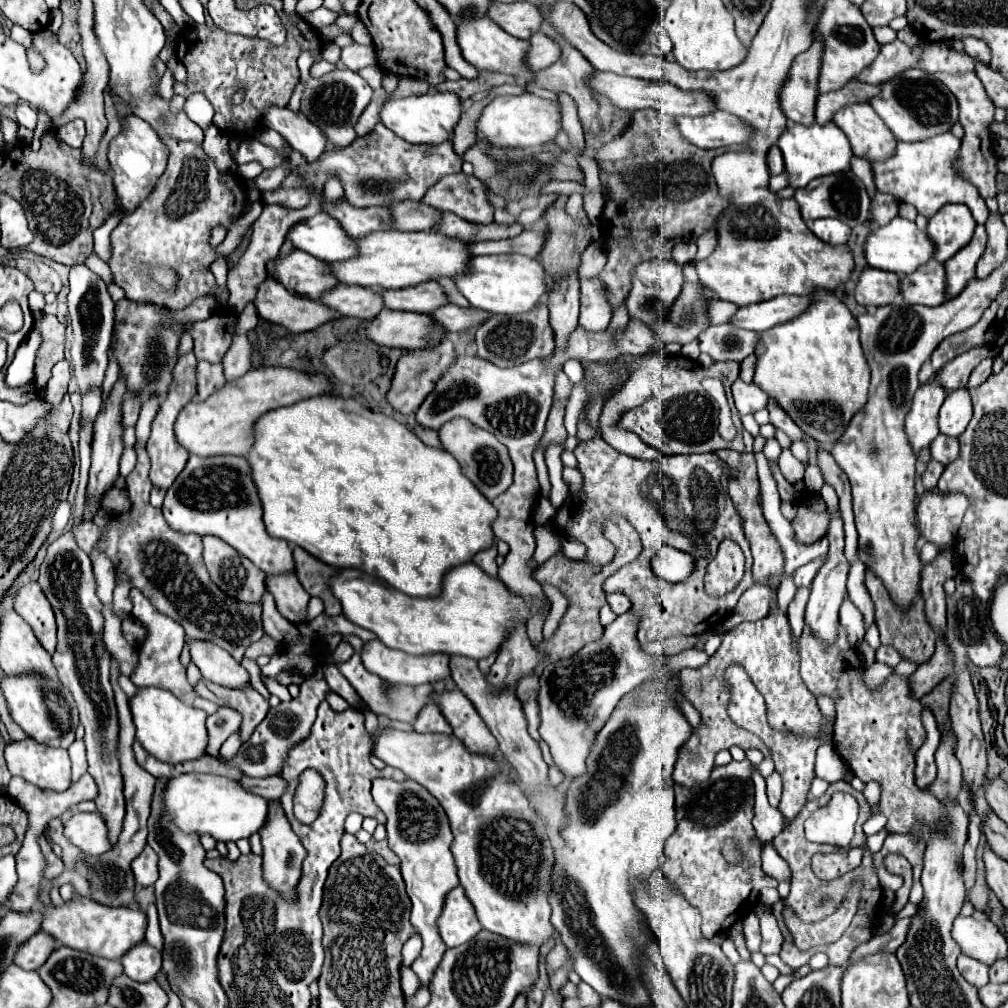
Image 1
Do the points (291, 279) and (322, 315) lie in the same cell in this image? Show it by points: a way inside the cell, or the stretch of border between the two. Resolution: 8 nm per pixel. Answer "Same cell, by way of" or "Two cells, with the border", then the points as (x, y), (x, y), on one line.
Two cells, with the border (274, 279), (293, 294), (303, 298), (320, 300)

